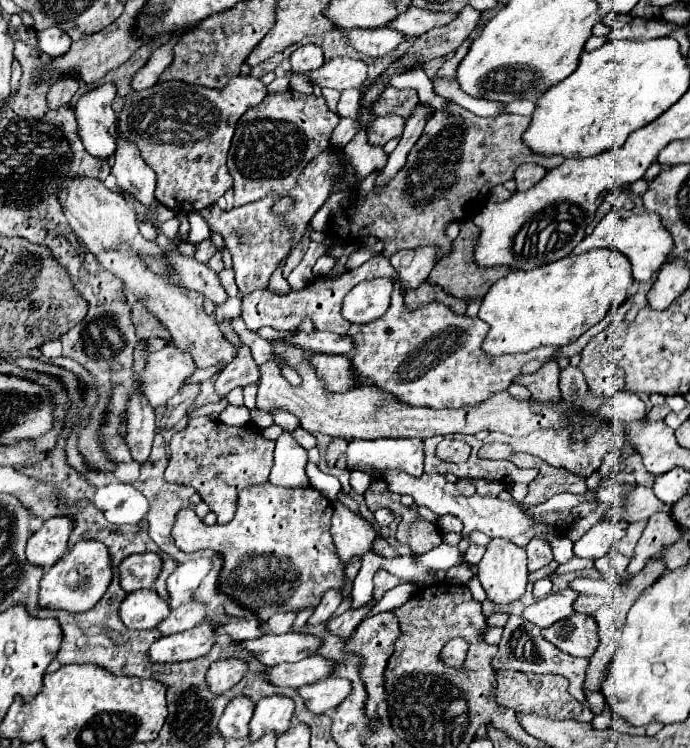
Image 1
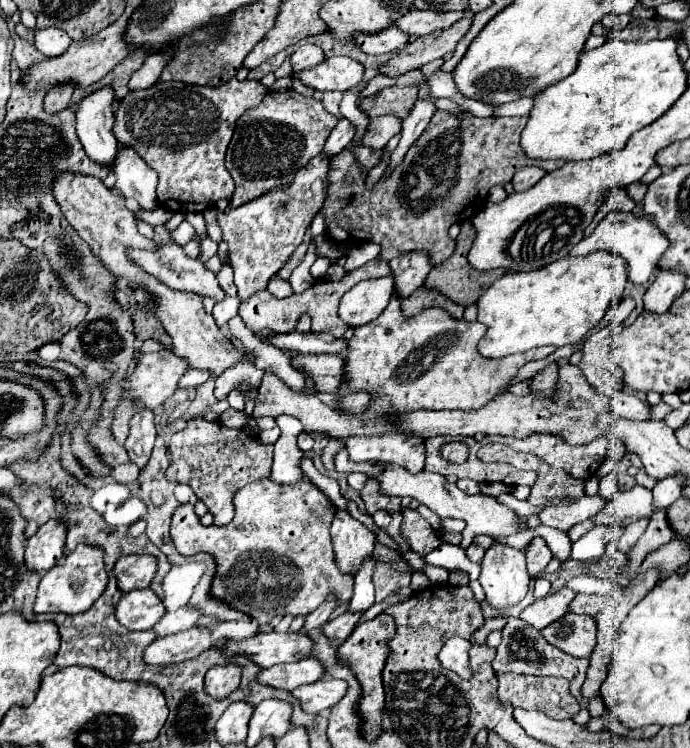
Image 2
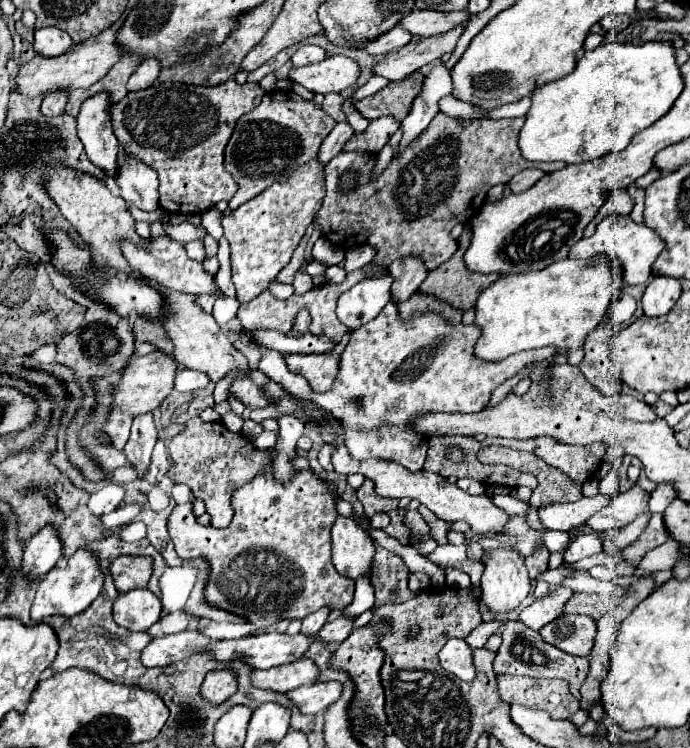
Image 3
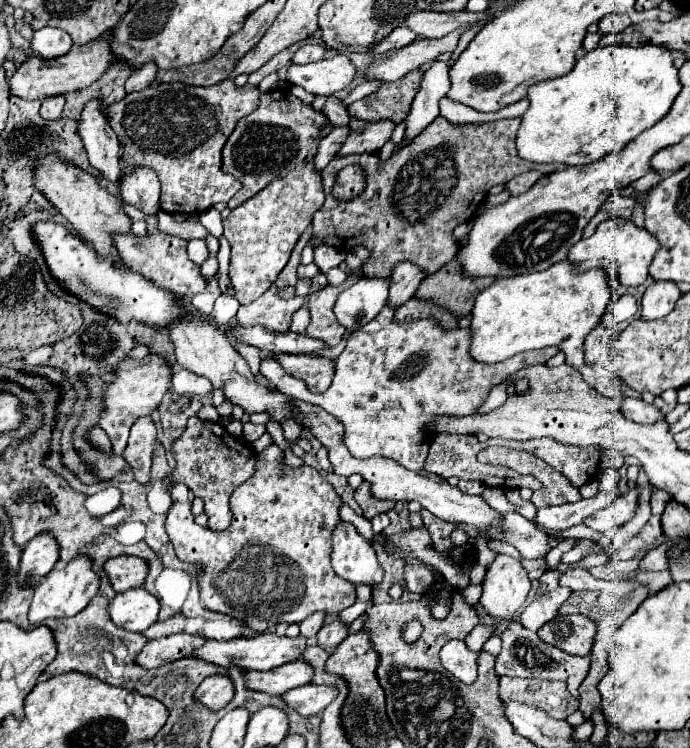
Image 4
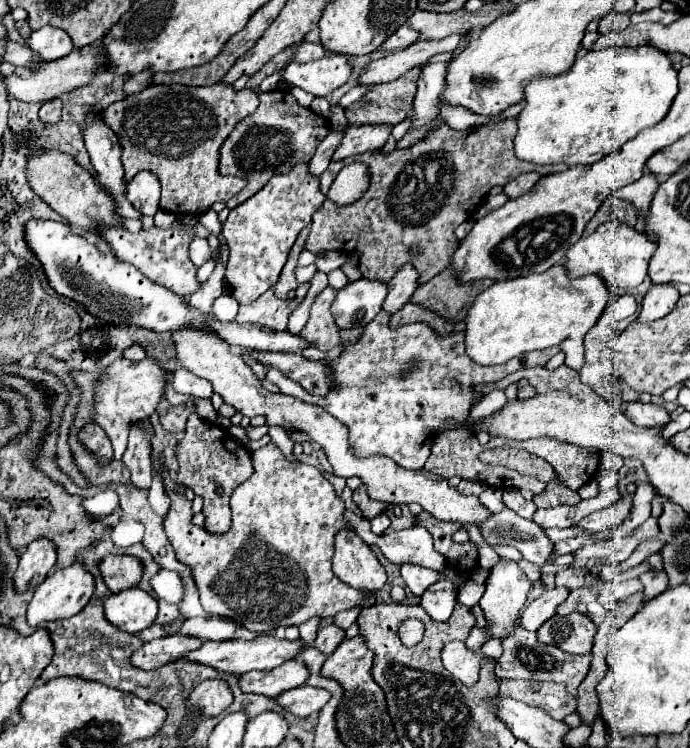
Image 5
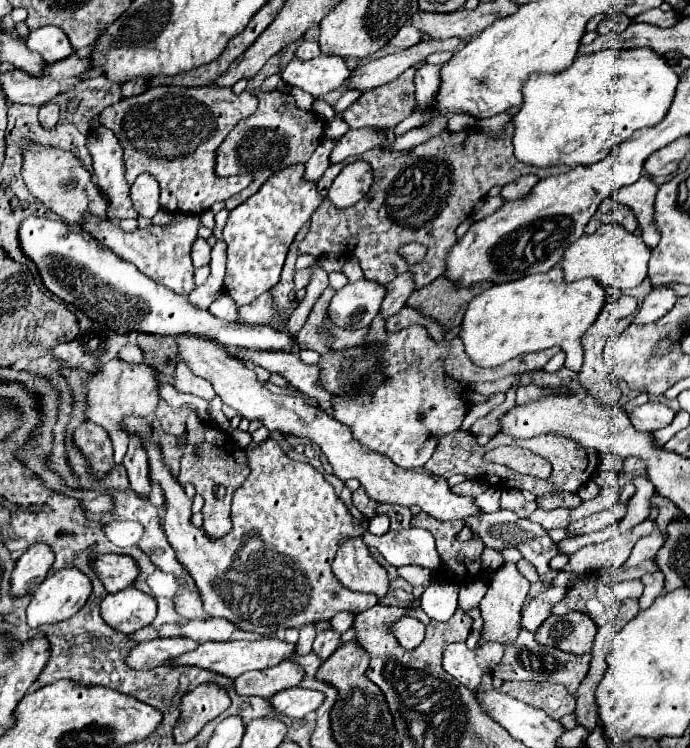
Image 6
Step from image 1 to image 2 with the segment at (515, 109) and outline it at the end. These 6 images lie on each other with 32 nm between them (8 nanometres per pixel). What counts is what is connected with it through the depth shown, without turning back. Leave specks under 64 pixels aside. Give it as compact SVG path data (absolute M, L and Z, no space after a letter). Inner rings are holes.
M520 98L520 100L498 106L494 116L528 116L532 106L534 106L534 102L530 98Z

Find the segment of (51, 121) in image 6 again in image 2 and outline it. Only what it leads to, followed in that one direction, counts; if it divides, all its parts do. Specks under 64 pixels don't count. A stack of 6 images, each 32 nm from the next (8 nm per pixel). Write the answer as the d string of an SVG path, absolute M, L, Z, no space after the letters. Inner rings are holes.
M64 82L64 84L54 84L54 88L48 90L46 98L44 98L44 108L46 112L60 112L70 104L70 98L76 90L76 84Z

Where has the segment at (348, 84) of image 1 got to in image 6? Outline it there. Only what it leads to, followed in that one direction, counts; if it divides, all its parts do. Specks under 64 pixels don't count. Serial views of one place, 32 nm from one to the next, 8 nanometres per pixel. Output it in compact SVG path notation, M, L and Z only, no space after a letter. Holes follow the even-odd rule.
M322 54L306 62L292 58L280 76L288 86L298 86L314 98L320 98L340 88L350 78L350 68L340 56Z

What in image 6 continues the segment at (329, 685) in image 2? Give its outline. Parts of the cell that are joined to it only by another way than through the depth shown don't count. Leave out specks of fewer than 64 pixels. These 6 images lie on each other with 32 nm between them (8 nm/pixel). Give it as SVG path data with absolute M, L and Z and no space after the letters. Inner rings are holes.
M288 688L270 698L272 706L278 714L286 714L292 718L304 718L310 712L318 710L324 702L324 692L308 690L308 688Z

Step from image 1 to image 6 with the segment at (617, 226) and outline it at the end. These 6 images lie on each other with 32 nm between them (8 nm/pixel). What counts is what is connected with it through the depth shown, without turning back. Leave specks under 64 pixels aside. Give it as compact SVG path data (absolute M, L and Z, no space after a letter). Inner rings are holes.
M602 224L594 234L582 236L576 240L566 252L562 260L564 278L566 282L574 282L580 278L596 278L604 286L612 286L616 290L626 290L638 286L648 272L648 260L650 260L652 248L644 242L642 236L636 236L634 232L628 232L620 224Z

